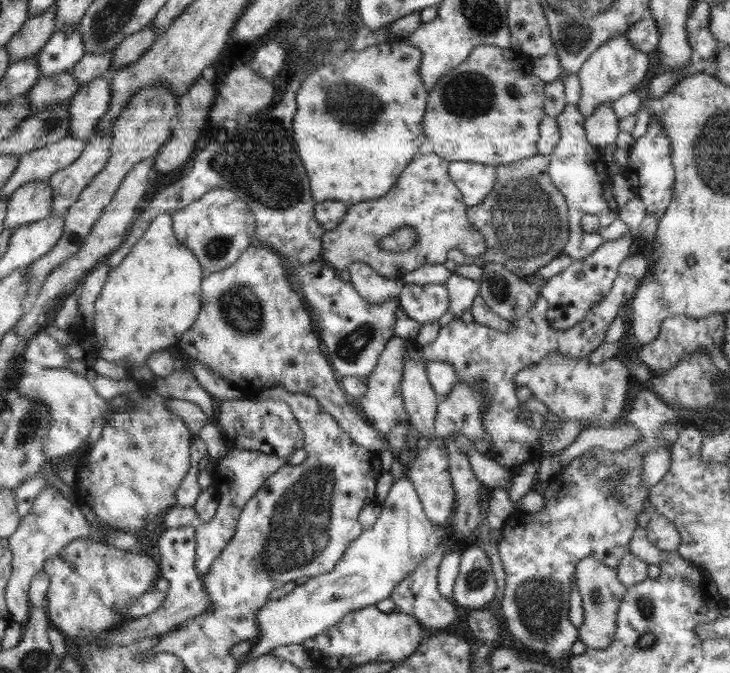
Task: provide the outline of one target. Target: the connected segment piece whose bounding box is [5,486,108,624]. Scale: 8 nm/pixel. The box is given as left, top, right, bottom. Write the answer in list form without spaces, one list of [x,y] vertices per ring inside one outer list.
[[[49,486],[44,488],[33,501],[30,512],[20,519],[18,528],[9,538],[9,547],[13,553],[12,574],[8,579],[5,590],[5,601],[12,621],[24,624],[29,618],[29,586],[32,577],[43,571],[46,560],[58,554],[66,544],[78,537],[98,539],[102,543],[108,540],[94,532],[80,507],[72,504],[58,488]]]

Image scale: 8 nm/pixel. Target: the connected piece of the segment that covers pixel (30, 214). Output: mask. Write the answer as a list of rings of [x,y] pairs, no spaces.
[[[36,179],[16,189],[6,204],[5,229],[16,230],[48,217],[52,213],[51,188],[49,179]]]

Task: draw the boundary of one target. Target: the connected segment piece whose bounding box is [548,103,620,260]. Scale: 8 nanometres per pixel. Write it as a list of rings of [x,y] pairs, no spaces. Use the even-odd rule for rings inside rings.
[[[567,103],[566,108],[558,116],[560,138],[556,143],[548,166],[548,174],[552,183],[564,195],[567,204],[568,240],[563,252],[574,260],[592,254],[604,241],[605,233],[613,230],[619,220],[619,206],[616,204],[612,190],[610,190],[610,173],[608,163],[603,158],[603,152],[590,144],[584,131],[585,116],[574,104]],[[585,214],[595,214],[600,219],[602,232],[586,232],[581,228],[581,219]]]

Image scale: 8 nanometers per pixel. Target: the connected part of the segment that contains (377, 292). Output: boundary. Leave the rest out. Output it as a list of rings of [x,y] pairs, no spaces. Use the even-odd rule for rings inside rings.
[[[352,261],[349,271],[354,289],[368,303],[380,303],[390,297],[399,299],[400,291],[406,283],[402,278],[389,279],[378,274],[364,261]]]

